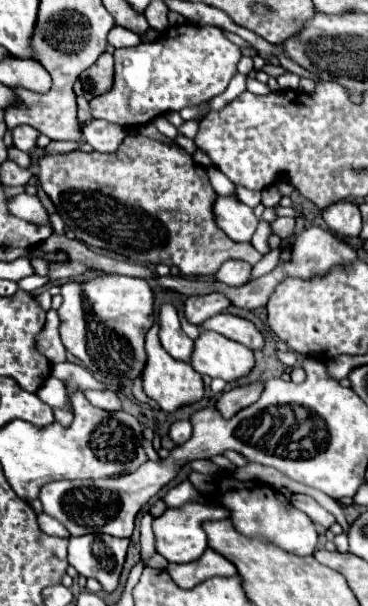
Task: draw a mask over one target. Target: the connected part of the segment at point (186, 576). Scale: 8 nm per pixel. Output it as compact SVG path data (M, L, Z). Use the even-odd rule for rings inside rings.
M208 549L198 561L186 565L168 565L166 573L174 579L178 587L192 589L210 577L234 577L236 569L220 553Z

